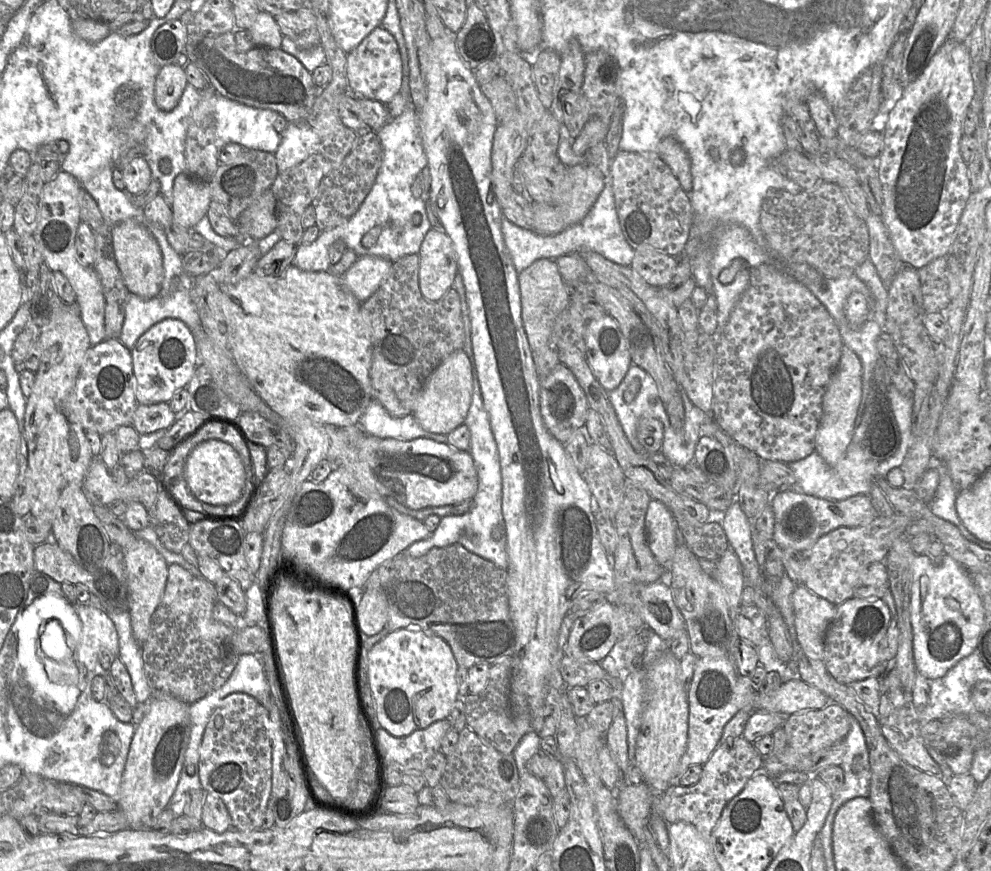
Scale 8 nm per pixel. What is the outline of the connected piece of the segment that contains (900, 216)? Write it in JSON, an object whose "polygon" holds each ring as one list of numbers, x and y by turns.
{"polygon":[[948,38,931,58,922,74,903,88,901,97,888,114,883,130,883,149,878,157,882,191,882,220,898,257,915,269,934,259,948,256,956,238,960,217,972,192,968,163,960,153,963,120,975,94,971,57,967,43]]}

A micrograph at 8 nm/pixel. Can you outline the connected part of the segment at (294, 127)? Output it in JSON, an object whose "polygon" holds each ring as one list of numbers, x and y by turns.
{"polygon":[[288,123,281,134,281,142,274,153,279,173,307,159,317,150,320,137,306,123]]}

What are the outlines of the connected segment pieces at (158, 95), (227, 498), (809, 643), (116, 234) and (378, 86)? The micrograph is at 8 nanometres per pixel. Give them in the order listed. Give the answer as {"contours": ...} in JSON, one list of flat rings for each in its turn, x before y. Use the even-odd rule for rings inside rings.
{"contours":[[[178,63,161,67,155,82,155,102,158,108,165,112,175,109,187,84,185,69]],[[207,440,193,447,184,466,184,478,192,495,211,506,229,505,236,501,245,484,245,470,238,453,220,440]],[[803,585,795,586,792,604,801,652,810,659,822,660,825,632,834,618,836,606]],[[125,220,112,227,112,245,121,276,130,293,143,299,156,297,164,278,161,249,151,233,134,220]],[[383,27,375,28,347,54,346,77,353,95,387,105,400,92,403,78,402,61,395,38]]]}

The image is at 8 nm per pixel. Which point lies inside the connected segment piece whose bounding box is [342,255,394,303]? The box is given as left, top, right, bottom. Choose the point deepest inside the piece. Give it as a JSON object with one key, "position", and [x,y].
{"position":[363,278]}

